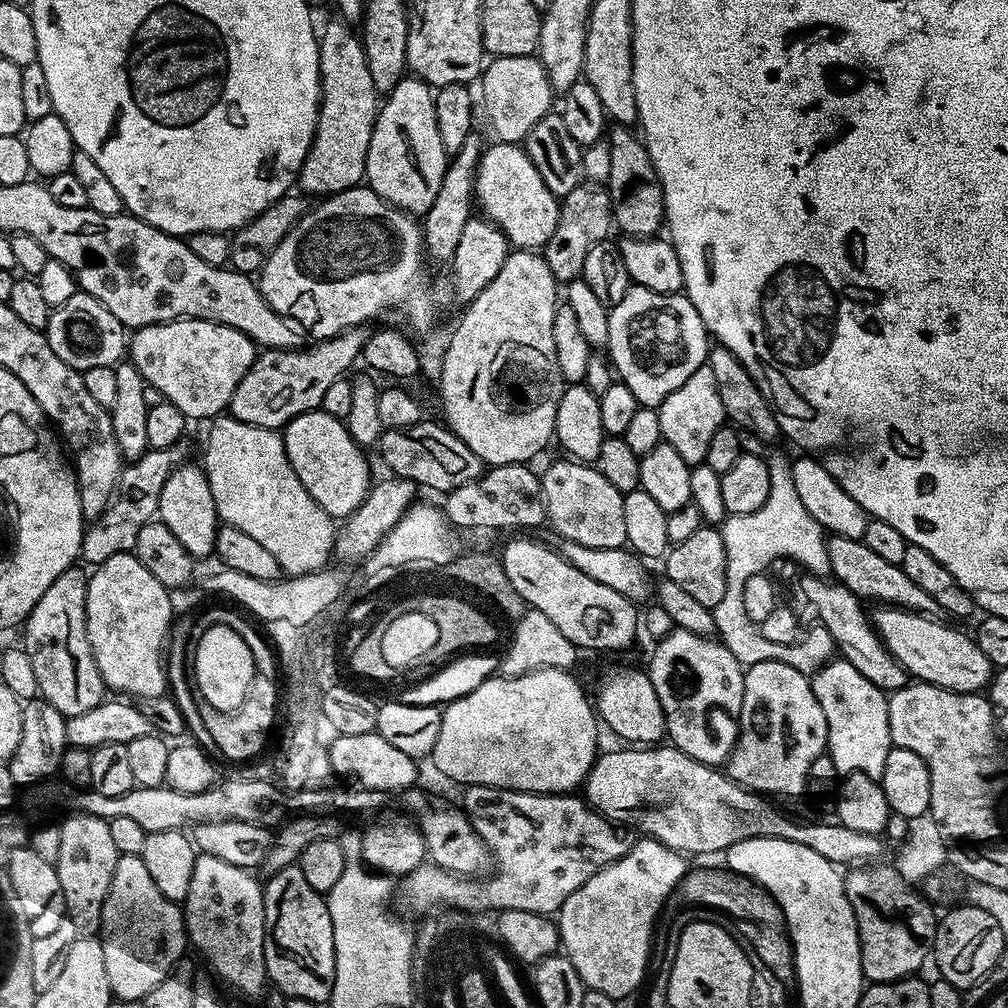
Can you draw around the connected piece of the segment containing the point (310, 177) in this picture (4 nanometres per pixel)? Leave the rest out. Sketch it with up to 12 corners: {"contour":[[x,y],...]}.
{"contour":[[322,28],[320,121],[298,177],[327,198],[365,179],[382,96],[365,43]]}

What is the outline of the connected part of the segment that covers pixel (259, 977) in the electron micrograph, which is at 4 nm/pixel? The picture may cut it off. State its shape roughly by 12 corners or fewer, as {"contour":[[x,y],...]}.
{"contour":[[197,855],[182,911],[207,971],[259,1001],[264,884]]}

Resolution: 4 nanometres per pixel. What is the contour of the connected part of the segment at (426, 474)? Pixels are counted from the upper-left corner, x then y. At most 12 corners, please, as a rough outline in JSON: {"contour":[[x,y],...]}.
{"contour":[[421,422],[380,435],[394,476],[447,494],[484,461],[451,428]]}

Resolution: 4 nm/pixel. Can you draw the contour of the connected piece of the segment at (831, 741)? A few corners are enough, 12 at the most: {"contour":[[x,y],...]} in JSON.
{"contour":[[843,658],[811,673],[841,777],[880,780],[888,696]]}

